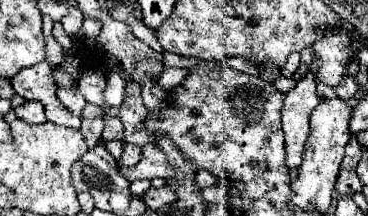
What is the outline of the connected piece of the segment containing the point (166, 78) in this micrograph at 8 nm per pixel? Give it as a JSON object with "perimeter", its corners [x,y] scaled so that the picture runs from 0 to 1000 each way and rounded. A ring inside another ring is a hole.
{"perimeter":[[[448,301],[440,338],[427,356],[427,384],[451,417],[465,417],[492,389],[514,338],[508,315],[473,315]]]}

